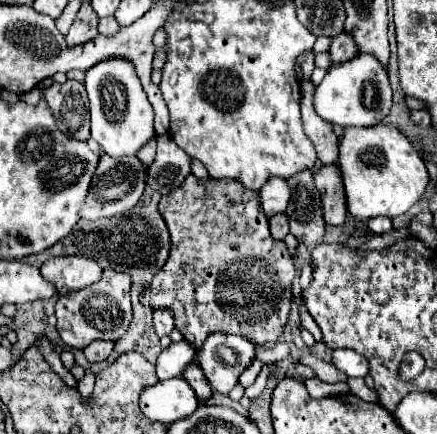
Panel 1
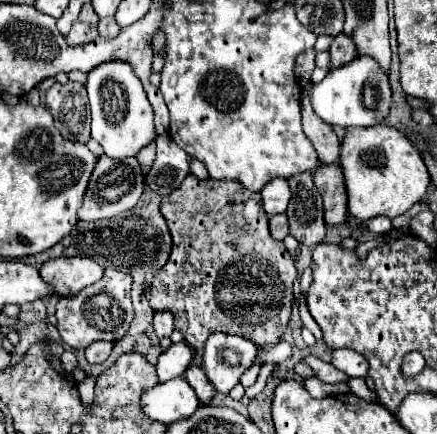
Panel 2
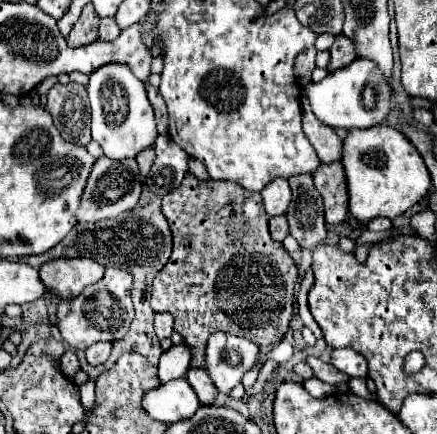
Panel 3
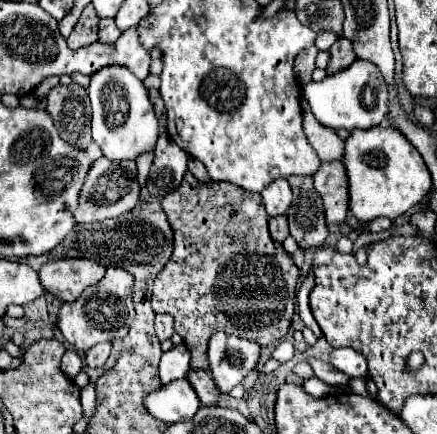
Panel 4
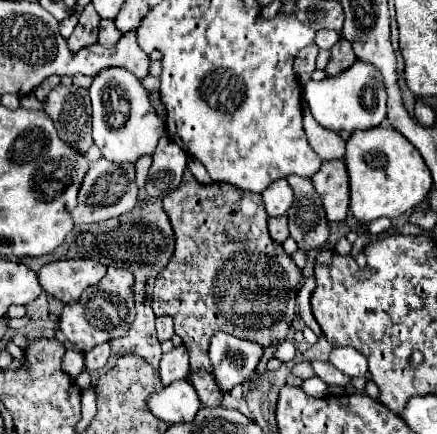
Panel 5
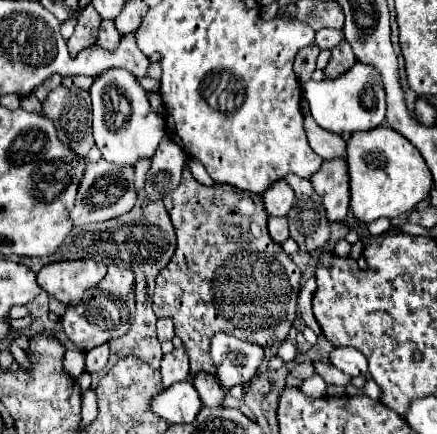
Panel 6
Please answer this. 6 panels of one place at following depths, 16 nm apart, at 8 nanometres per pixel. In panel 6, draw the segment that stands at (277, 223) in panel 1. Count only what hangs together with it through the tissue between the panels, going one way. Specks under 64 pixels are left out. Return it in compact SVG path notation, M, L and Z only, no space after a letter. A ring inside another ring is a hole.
M282 216L282 218L268 218L268 232L272 236L274 242L282 244L286 238L288 238L288 220Z

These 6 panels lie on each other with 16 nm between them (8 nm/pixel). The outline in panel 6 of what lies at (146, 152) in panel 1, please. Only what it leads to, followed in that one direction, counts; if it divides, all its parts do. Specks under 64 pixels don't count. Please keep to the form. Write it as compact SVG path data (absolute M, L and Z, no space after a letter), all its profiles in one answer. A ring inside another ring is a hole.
M140 158L136 162L136 188L144 188L144 180L146 180L146 174L148 174L148 168L150 168L150 158Z

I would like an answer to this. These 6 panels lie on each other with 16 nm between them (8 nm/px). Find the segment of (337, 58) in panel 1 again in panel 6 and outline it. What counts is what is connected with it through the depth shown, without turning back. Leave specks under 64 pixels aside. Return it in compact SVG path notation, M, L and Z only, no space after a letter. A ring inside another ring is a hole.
M342 42L342 44L334 46L332 58L330 58L328 66L324 68L326 78L336 78L336 76L340 76L340 74L346 72L354 62L356 62L356 56L354 56L354 52L352 52L352 48L350 48L348 42Z

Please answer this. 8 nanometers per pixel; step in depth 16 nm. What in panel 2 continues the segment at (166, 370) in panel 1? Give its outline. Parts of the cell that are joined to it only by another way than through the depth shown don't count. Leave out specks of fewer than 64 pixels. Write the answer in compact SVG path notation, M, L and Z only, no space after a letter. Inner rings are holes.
M184 340L178 344L172 344L170 348L166 348L160 354L160 360L156 364L158 378L164 382L164 380L182 376L184 370L188 368L188 364L192 362L192 358L194 358L194 352L192 352L192 348L188 348L188 344L184 344Z

